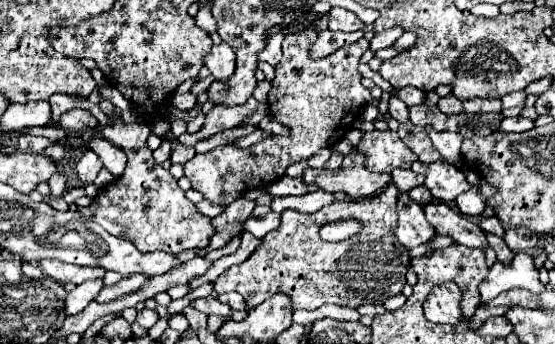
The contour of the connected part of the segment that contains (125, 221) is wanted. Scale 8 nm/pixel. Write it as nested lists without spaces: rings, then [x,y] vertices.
[[[101,100],[99,108],[113,122],[111,126],[99,128],[99,134],[101,138],[109,140],[125,152],[127,168],[123,176],[101,188],[101,192],[93,198],[91,206],[79,208],[79,214],[89,222],[101,224],[109,234],[133,242],[141,252],[165,250],[171,254],[179,254],[189,248],[209,246],[209,240],[215,234],[211,218],[205,218],[201,212],[197,212],[197,206],[185,198],[185,192],[179,188],[171,172],[155,164],[153,152],[147,148],[151,128],[139,122],[123,124],[119,116],[115,116],[115,106],[111,100]]]

